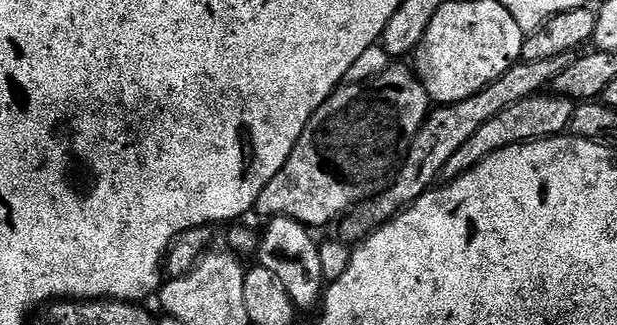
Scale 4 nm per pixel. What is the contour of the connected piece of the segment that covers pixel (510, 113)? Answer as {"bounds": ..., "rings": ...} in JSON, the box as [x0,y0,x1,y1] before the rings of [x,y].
{"bounds":[440,92,576,183],"rings":[[[543,92],[534,95],[533,98],[525,98],[512,108],[504,108],[504,112],[492,116],[492,120],[484,120],[456,152],[452,152],[452,157],[448,164],[444,164],[440,178],[443,183],[455,182],[461,174],[468,172],[478,162],[483,162],[488,156],[500,152],[506,146],[518,146],[521,142],[533,142],[539,138],[557,138],[565,135],[570,128],[570,121],[574,115],[576,103],[573,98],[563,98],[553,92]]]}

